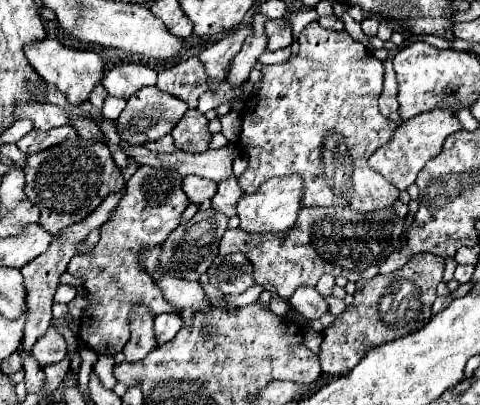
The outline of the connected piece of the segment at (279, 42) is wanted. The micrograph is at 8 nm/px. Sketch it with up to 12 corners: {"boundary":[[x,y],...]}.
{"boundary":[[286,18],[268,20],[268,50],[292,44],[292,30]]}

